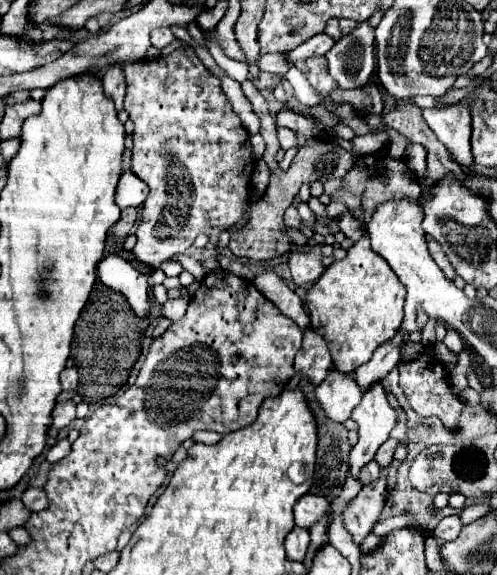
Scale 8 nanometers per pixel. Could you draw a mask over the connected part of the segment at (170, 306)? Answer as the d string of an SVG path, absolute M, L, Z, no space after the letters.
M170 299L170 301L166 301L166 303L162 305L162 315L164 315L168 321L176 323L176 321L180 321L180 319L184 317L186 305L188 305L188 301L184 301L184 299Z

